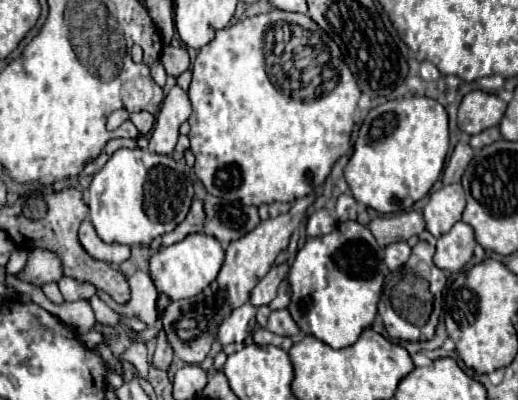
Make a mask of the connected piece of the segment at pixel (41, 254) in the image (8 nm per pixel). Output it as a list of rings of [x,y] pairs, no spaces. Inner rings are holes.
[[[33,249],[17,279],[41,287],[45,283],[55,283],[61,277],[63,277],[63,271],[61,271],[59,257],[45,249]]]

